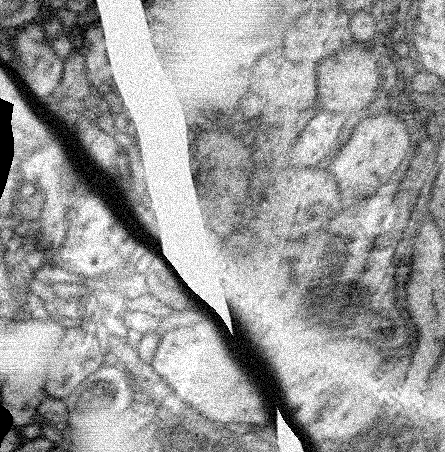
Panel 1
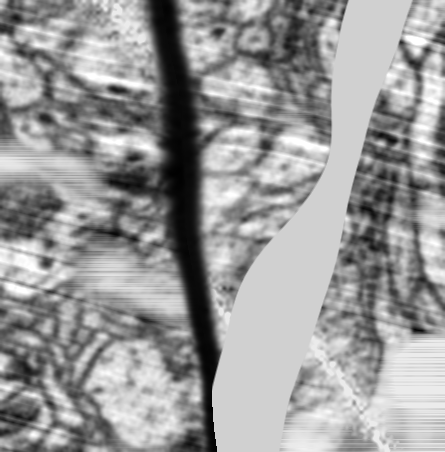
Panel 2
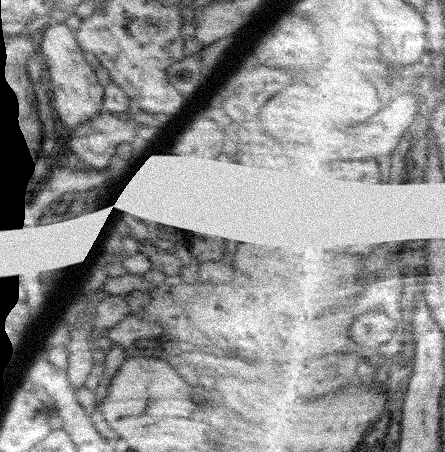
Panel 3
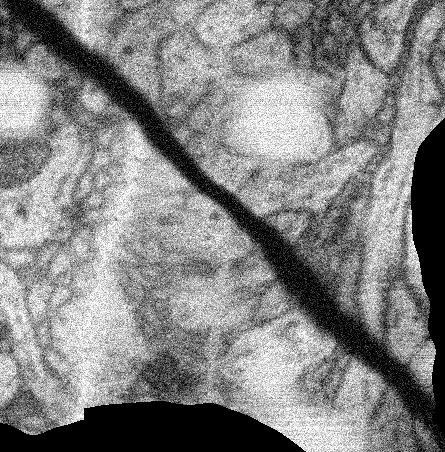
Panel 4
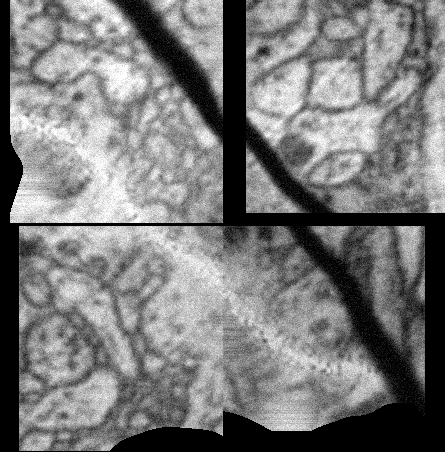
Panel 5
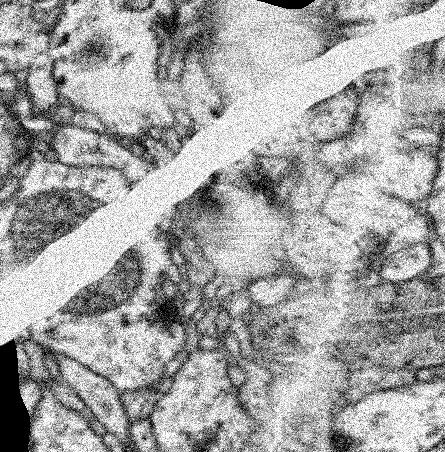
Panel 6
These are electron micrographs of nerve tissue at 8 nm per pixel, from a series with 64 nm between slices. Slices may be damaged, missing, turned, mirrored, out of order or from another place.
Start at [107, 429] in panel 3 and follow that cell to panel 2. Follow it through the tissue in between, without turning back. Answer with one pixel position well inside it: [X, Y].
[82, 364]

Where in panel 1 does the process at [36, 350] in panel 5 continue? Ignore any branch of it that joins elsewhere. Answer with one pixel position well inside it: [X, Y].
[78, 354]

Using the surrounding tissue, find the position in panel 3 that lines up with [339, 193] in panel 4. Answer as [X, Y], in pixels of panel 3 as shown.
[402, 143]

